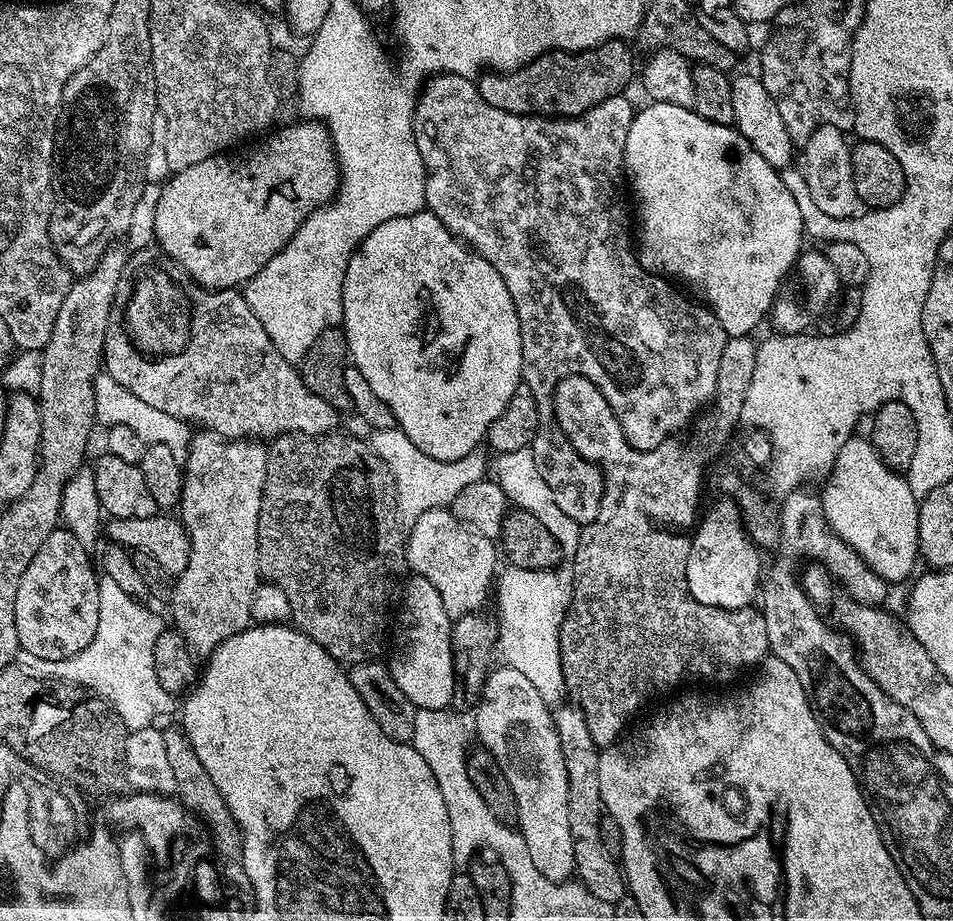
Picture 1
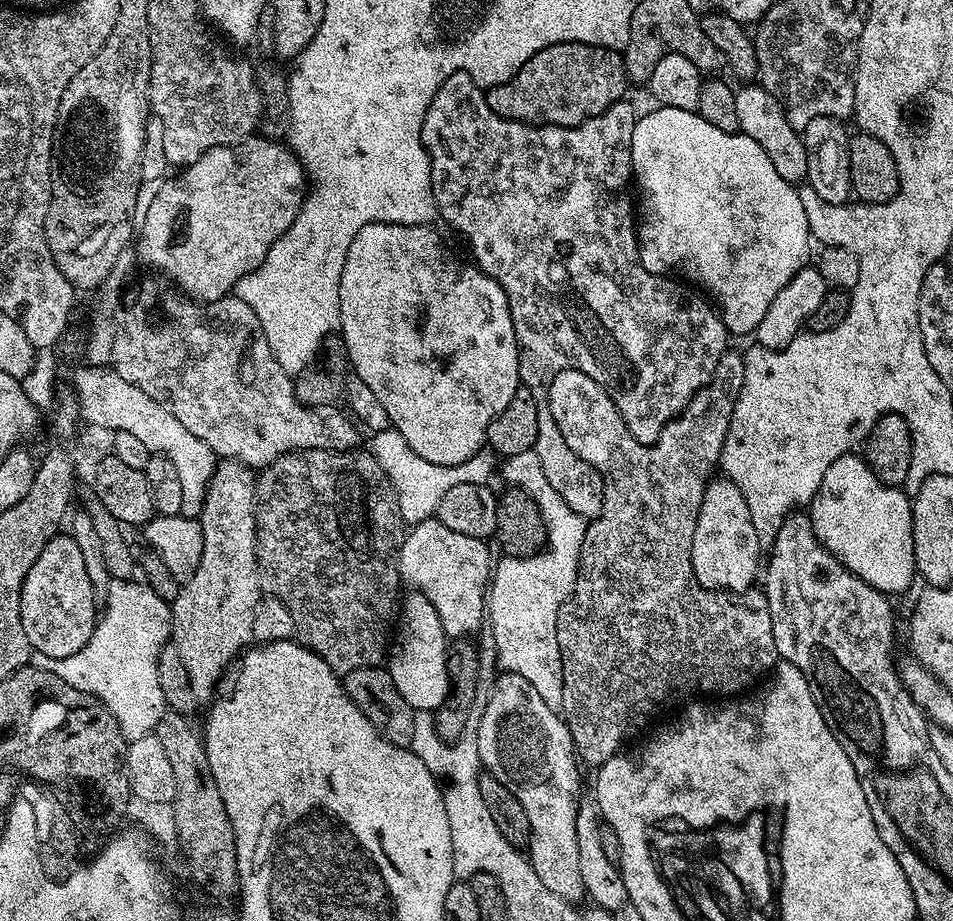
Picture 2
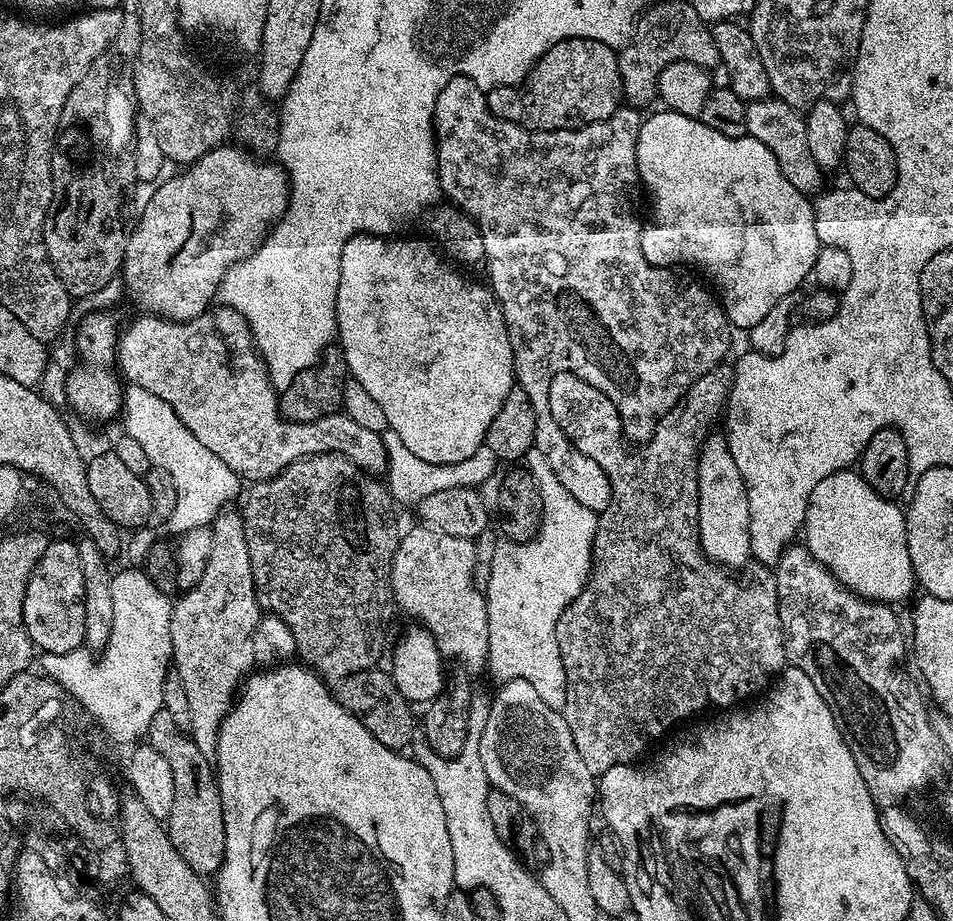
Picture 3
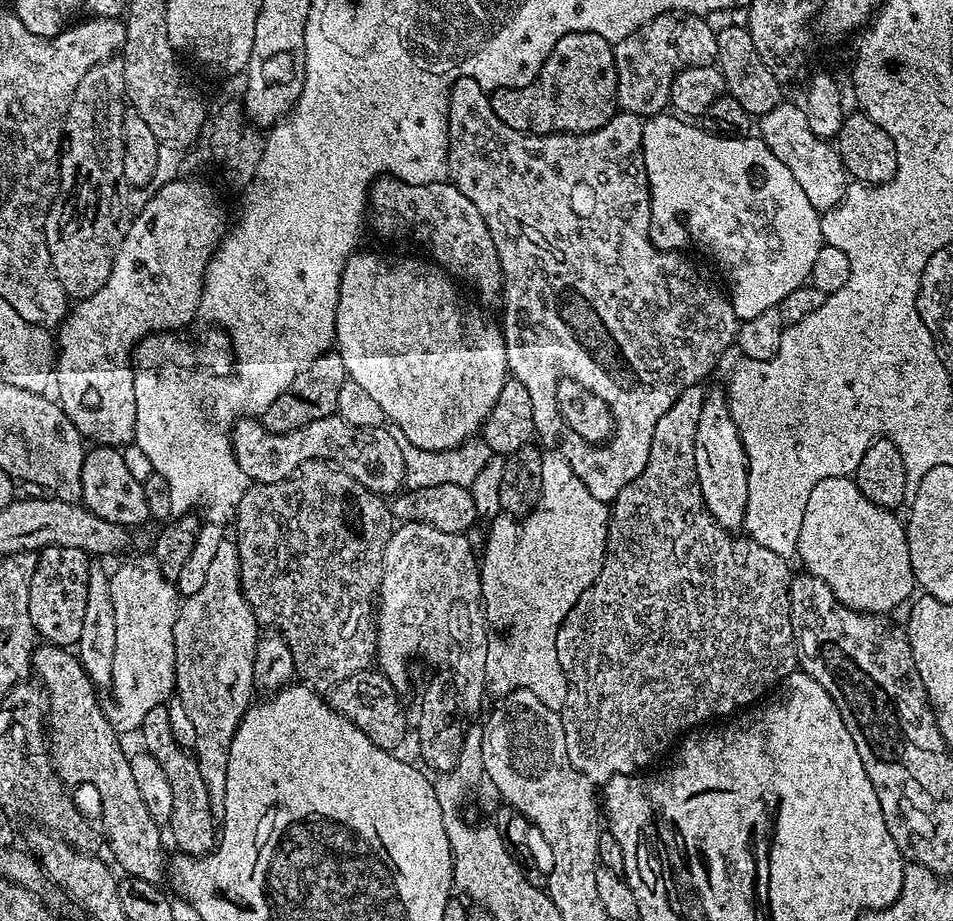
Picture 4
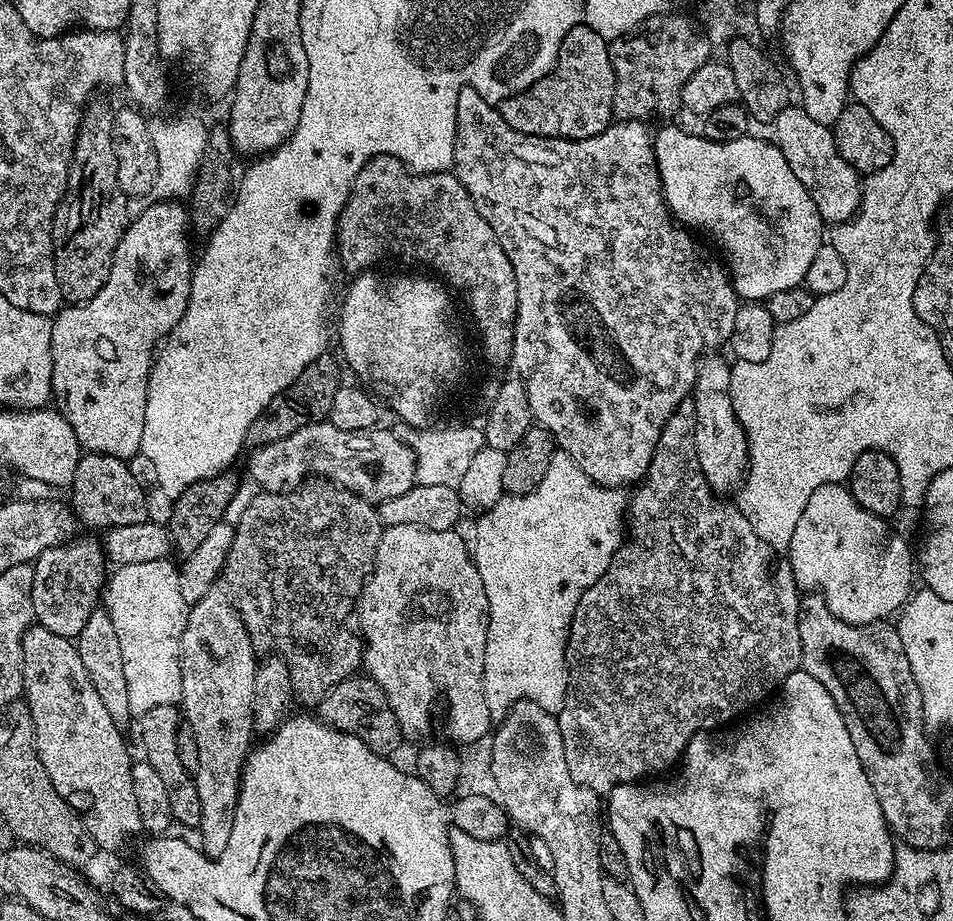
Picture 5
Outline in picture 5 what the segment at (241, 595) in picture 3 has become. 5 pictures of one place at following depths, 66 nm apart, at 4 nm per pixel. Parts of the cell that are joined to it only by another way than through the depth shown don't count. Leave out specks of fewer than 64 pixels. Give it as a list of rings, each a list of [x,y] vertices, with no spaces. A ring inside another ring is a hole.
[[[213,590],[206,594],[206,598],[202,598],[199,602],[191,605],[188,610],[188,621],[186,622],[186,630],[182,630],[182,642],[180,643],[180,673],[182,674],[182,716],[186,721],[187,727],[192,729],[198,742],[198,770],[194,774],[196,781],[196,789],[198,790],[198,798],[200,799],[200,822],[198,831],[200,831],[199,847],[203,849],[207,855],[215,858],[222,854],[222,850],[226,850],[226,842],[230,842],[230,830],[234,830],[234,818],[236,817],[236,800],[240,797],[240,778],[244,774],[244,762],[248,759],[250,749],[253,747],[254,725],[252,723],[252,703],[254,702],[254,682],[256,681],[256,670],[258,667],[258,649],[252,645],[250,634],[246,630],[246,626],[242,622],[242,618],[236,612],[236,608],[232,605],[231,599],[224,590]]]

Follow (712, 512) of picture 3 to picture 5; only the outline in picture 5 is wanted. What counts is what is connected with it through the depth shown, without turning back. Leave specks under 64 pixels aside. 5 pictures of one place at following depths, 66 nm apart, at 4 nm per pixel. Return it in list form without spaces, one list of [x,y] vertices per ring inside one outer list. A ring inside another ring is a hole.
[[[705,355],[701,359],[696,370],[696,381],[690,393],[696,415],[694,442],[708,485],[717,494],[728,494],[724,492],[730,491],[732,487],[735,489],[746,475],[748,440],[744,436],[744,427],[738,422],[732,401],[732,383],[730,382],[732,364],[724,361],[720,356],[712,355]]]

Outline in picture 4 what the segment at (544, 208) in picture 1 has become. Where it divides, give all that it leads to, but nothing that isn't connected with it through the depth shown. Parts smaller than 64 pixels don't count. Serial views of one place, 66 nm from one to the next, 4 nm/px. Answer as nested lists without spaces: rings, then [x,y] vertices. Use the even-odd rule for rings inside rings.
[[[460,76],[452,84],[448,95],[448,180],[455,184],[474,206],[478,206],[478,214],[486,222],[490,230],[490,238],[494,238],[497,258],[504,275],[504,320],[502,331],[506,342],[506,358],[511,379],[522,382],[530,394],[530,403],[534,406],[534,426],[539,443],[545,449],[557,448],[558,456],[566,458],[567,464],[574,470],[575,479],[588,492],[589,496],[598,498],[603,504],[611,505],[618,498],[622,486],[626,486],[646,466],[650,458],[650,446],[654,438],[654,430],[658,426],[658,418],[674,406],[678,394],[690,386],[701,383],[712,372],[712,367],[724,356],[728,347],[733,347],[738,331],[738,321],[734,314],[734,306],[723,291],[720,292],[708,281],[708,276],[692,260],[687,260],[679,251],[662,252],[654,246],[650,228],[652,226],[652,194],[648,189],[648,174],[644,165],[644,147],[642,146],[642,130],[644,120],[632,112],[617,111],[616,115],[593,132],[574,134],[573,132],[557,132],[554,136],[532,136],[528,132],[510,130],[498,114],[494,114],[489,93],[474,78]],[[561,380],[573,380],[586,390],[594,390],[602,402],[612,411],[614,425],[612,435],[603,444],[591,444],[568,428],[560,408],[556,404],[556,387]]]

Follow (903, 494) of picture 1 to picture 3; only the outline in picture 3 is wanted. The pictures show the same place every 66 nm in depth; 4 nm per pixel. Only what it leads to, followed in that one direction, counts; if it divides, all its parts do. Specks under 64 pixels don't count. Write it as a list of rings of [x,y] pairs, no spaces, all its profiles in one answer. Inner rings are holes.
[[[859,471],[835,472],[830,474],[830,478],[822,478],[822,482],[814,486],[814,494],[810,494],[802,529],[802,543],[812,559],[826,566],[834,578],[838,578],[838,582],[849,588],[854,595],[881,602],[904,600],[914,589],[916,575],[910,562],[910,550],[906,546],[905,509],[898,505],[896,500],[888,500],[875,492],[860,476]]]

